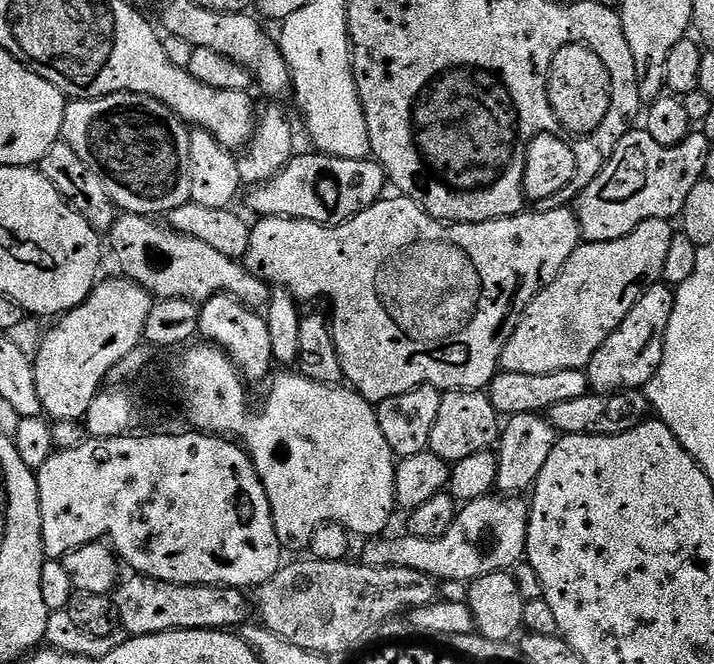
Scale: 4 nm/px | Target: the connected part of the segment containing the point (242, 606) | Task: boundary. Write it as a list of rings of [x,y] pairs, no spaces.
[[[134,574],[130,576],[126,582],[121,581],[113,591],[112,597],[115,602],[115,608],[119,612],[119,620],[121,627],[127,632],[131,637],[133,636],[145,636],[150,633],[162,633],[169,632],[170,629],[210,629],[219,628],[221,630],[228,630],[235,626],[243,625],[247,621],[247,614],[250,614],[250,604],[246,602],[247,596],[241,589],[230,588],[224,585],[216,584],[178,584],[178,583],[168,583],[165,580],[154,579],[152,576],[142,576],[139,574]]]

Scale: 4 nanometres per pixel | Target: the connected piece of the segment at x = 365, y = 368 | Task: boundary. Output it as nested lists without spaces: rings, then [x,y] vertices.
[[[396,194],[393,197],[393,200],[388,200],[389,198],[377,200],[344,224],[319,224],[286,216],[266,216],[257,219],[255,221],[257,224],[251,225],[249,242],[242,263],[248,271],[262,278],[269,286],[284,288],[297,302],[316,300],[319,296],[325,296],[332,303],[330,327],[334,346],[338,350],[338,358],[342,362],[344,379],[369,405],[381,404],[386,398],[394,398],[394,394],[406,394],[406,390],[414,390],[420,384],[432,384],[441,390],[487,389],[500,368],[500,356],[504,352],[506,342],[512,337],[513,330],[518,326],[522,314],[545,283],[553,280],[564,269],[574,250],[582,243],[580,223],[575,211],[571,207],[548,208],[545,212],[520,210],[515,216],[503,216],[481,224],[454,224],[435,220],[429,212],[422,210],[407,196]]]

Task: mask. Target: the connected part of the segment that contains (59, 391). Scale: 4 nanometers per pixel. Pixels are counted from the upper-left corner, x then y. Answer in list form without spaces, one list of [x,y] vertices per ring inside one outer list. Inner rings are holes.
[[[101,279],[77,308],[68,309],[53,323],[57,324],[45,334],[40,349],[34,352],[38,398],[53,421],[83,421],[90,402],[105,387],[104,379],[119,367],[126,354],[141,347],[146,318],[150,318],[154,300],[135,281],[119,279]]]

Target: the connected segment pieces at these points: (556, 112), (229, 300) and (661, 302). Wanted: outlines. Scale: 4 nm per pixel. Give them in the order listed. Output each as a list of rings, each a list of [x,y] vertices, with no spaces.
[[[567,44],[562,46],[552,55],[552,61],[548,67],[548,101],[552,107],[553,117],[557,121],[561,120],[566,127],[578,135],[587,137],[602,126],[606,114],[612,105],[612,79],[598,54],[587,44]]]
[[[218,292],[200,304],[199,335],[207,343],[221,348],[249,385],[260,384],[264,379],[269,379],[268,371],[274,368],[270,350],[270,326],[257,309],[225,292]]]
[[[653,282],[645,288],[638,298],[638,302],[634,302],[630,314],[626,314],[626,318],[622,318],[622,326],[618,326],[618,330],[614,330],[614,334],[610,334],[610,338],[606,338],[606,342],[602,342],[602,346],[598,346],[594,358],[590,358],[586,371],[588,387],[591,391],[617,392],[627,388],[643,389],[648,385],[654,378],[654,374],[658,374],[658,366],[662,366],[662,354],[666,346],[666,330],[670,326],[670,314],[674,314],[675,301],[675,291],[663,282]]]

